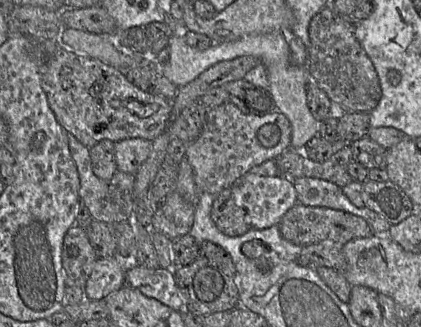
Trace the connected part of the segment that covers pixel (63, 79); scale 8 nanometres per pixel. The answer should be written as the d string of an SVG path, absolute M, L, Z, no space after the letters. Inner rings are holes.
M59 46L42 65L41 86L57 122L88 149L104 139L114 143L131 138L154 141L166 130L170 121L172 101L144 92L133 85L117 68L101 60Z

